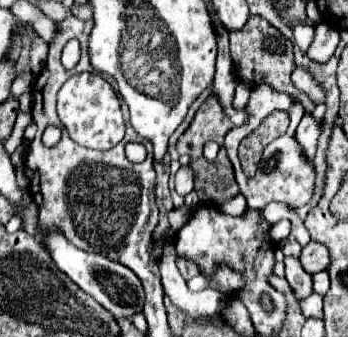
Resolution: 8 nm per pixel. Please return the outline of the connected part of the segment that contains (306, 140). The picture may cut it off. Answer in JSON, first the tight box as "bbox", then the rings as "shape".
{"bbox":[295,115,321,161],"shape":[[[305,115],[297,127],[295,139],[299,141],[299,147],[303,147],[303,157],[307,157],[307,161],[313,159],[319,131],[321,131],[321,123],[315,121],[311,115]]]}

